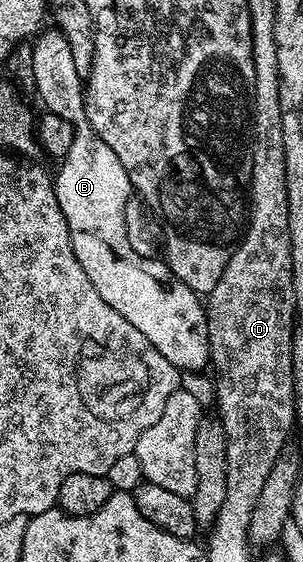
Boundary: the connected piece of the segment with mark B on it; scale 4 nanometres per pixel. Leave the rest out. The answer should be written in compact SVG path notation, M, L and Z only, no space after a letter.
M58 29L40 30L34 36L31 47L31 75L35 78L35 87L39 90L39 99L46 110L52 111L57 117L65 117L69 125L75 127L73 145L69 145L69 153L58 164L59 172L53 175L55 196L61 205L61 213L65 213L65 221L69 225L69 237L73 241L73 253L77 261L81 261L81 269L93 281L97 293L101 293L105 305L113 305L133 329L141 329L145 337L171 364L179 368L180 372L202 371L210 364L211 350L209 349L209 325L207 324L207 309L204 300L195 294L189 285L176 277L167 268L162 258L141 257L129 245L126 236L125 209L128 199L132 198L133 188L121 161L117 161L117 153L97 137L95 130L89 125L85 113L85 79L79 75L75 65L69 43Z

